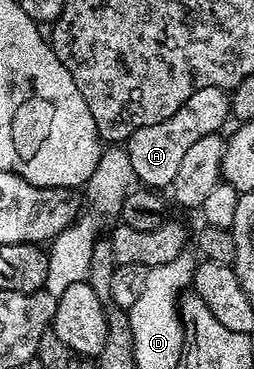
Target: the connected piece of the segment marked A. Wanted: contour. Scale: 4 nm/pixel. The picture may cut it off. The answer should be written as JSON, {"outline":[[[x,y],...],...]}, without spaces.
{"outline":[[[210,86],[193,92],[193,96],[189,96],[189,100],[185,100],[185,104],[181,104],[181,108],[173,112],[173,116],[169,116],[169,120],[137,128],[137,132],[133,132],[127,139],[125,147],[138,181],[147,188],[170,187],[173,176],[177,176],[185,152],[189,152],[190,146],[197,144],[201,136],[219,134],[223,121],[229,118],[230,114],[231,100],[228,91]]]}

